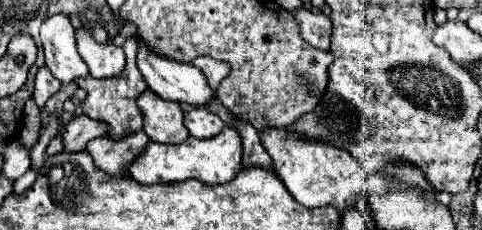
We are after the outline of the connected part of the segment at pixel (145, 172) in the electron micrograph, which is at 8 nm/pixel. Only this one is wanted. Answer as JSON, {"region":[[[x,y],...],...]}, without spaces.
{"region":[[[225,127],[217,137],[207,141],[199,141],[195,137],[187,137],[179,145],[159,145],[155,141],[147,143],[147,151],[133,163],[131,177],[143,185],[155,183],[175,183],[185,179],[197,179],[205,185],[229,183],[241,171],[241,139],[233,127]]]}

